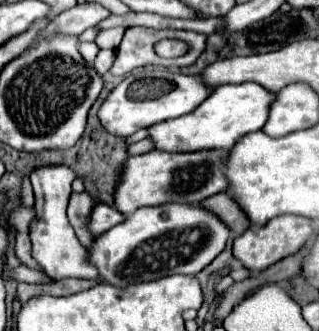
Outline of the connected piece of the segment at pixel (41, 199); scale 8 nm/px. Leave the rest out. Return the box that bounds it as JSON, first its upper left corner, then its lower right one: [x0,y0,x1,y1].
[29,165,97,279]

